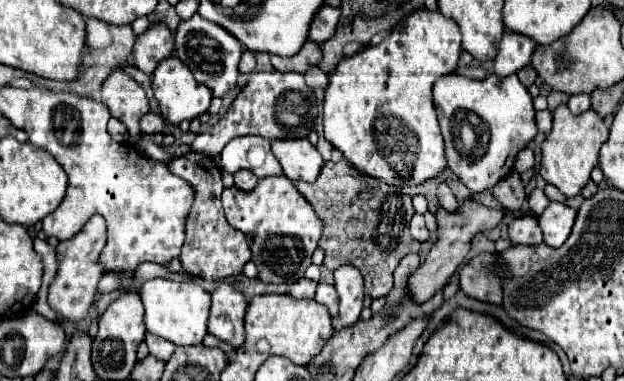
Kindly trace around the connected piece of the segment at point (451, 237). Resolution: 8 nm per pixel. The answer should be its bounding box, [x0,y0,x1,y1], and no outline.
[409,199,503,303]

